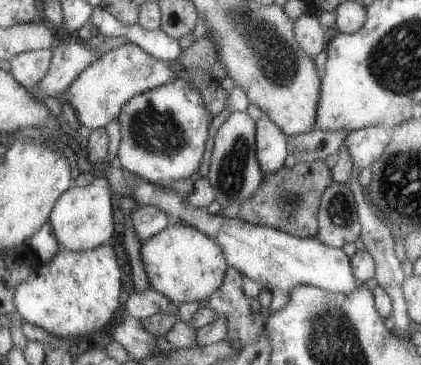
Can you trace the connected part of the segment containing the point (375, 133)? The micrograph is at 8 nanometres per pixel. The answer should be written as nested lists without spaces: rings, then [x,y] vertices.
[[[383,126],[363,127],[349,133],[344,145],[356,167],[371,166],[391,142],[391,132]]]

